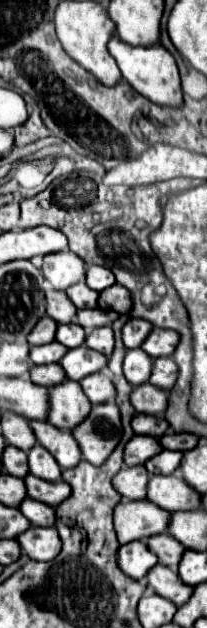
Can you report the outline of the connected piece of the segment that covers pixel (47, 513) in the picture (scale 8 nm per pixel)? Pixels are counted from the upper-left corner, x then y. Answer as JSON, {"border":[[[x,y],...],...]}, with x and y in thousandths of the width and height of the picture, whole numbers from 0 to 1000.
{"border":[[[121,793],[92,803],[92,812],[150,831],[150,838],[256,838],[266,834],[266,812],[208,799]]]}

